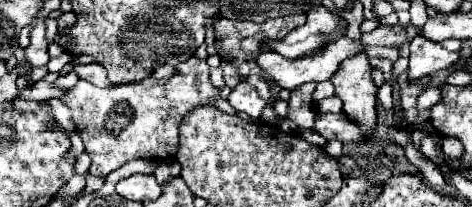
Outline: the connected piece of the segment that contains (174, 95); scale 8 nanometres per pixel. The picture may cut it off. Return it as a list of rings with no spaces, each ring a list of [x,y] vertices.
[[[192,56],[176,66],[176,74],[168,80],[144,78],[134,84],[96,88],[80,80],[62,96],[62,102],[72,110],[76,132],[82,136],[90,154],[90,173],[106,178],[112,170],[128,160],[164,160],[178,150],[178,124],[186,112],[196,106],[210,104],[218,96],[218,88],[210,84],[208,64]]]

